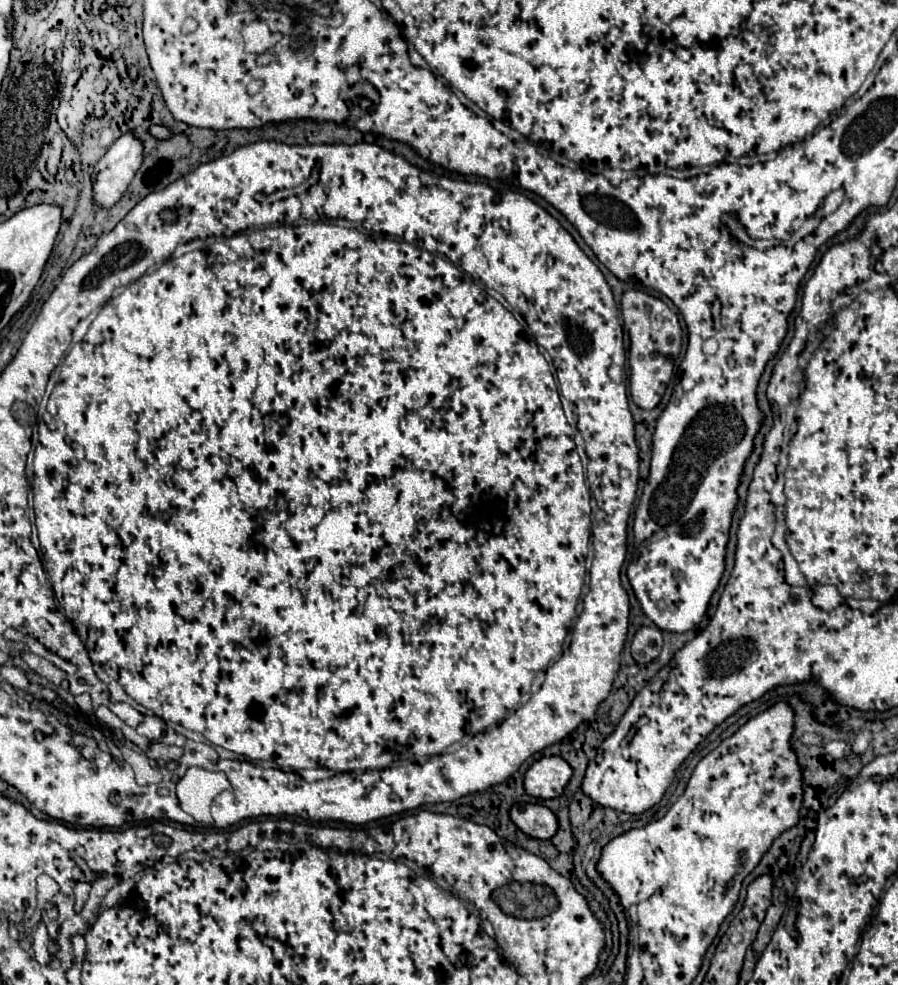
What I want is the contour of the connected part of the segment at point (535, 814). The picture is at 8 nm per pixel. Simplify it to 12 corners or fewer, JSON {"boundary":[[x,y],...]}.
{"boundary":[[516,804],[512,822],[528,836],[548,840],[558,818],[542,804]]}

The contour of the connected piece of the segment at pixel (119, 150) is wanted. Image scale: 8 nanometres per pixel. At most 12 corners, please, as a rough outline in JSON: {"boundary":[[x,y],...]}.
{"boundary":[[124,132],[94,168],[94,200],[112,208],[142,166],[144,142]]}

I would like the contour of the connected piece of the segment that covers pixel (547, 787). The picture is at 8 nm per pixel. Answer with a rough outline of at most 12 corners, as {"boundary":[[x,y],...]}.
{"boundary":[[544,756],[528,768],[524,788],[550,800],[564,792],[572,768]]}

